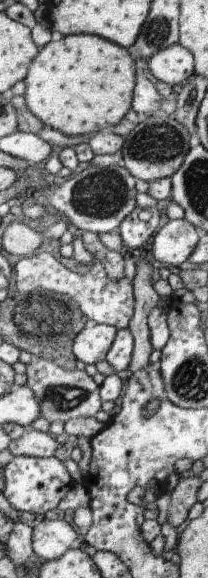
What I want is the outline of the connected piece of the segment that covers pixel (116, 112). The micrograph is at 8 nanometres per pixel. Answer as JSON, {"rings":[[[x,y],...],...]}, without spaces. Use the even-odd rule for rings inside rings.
{"rings":[[[91,34],[57,36],[32,61],[23,95],[29,111],[46,126],[70,136],[105,131],[128,115],[134,97],[135,63],[127,48]]]}

